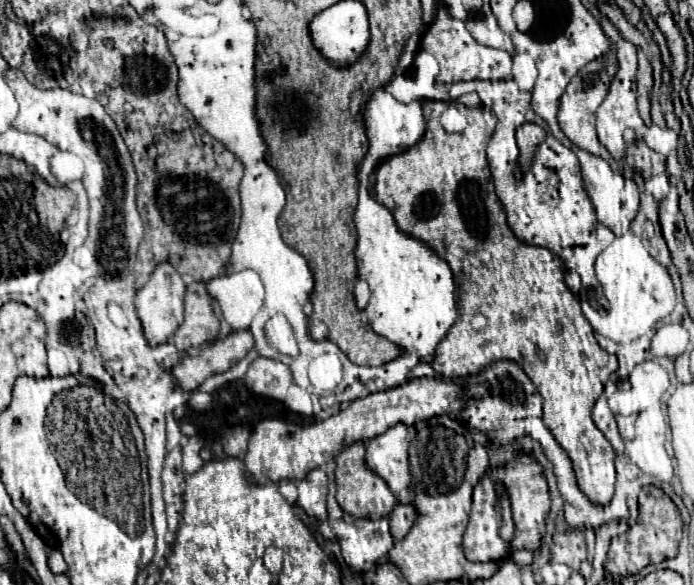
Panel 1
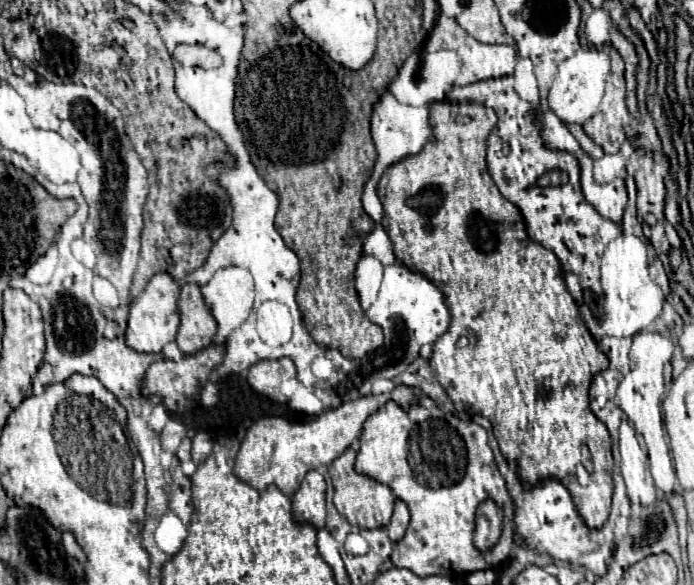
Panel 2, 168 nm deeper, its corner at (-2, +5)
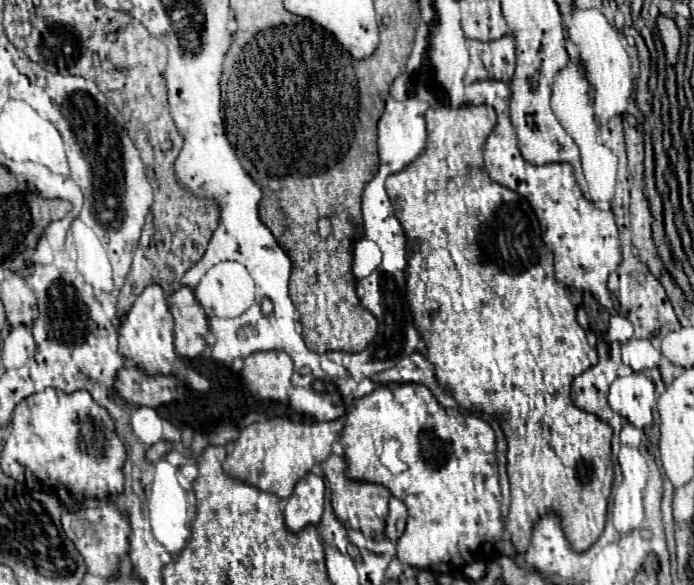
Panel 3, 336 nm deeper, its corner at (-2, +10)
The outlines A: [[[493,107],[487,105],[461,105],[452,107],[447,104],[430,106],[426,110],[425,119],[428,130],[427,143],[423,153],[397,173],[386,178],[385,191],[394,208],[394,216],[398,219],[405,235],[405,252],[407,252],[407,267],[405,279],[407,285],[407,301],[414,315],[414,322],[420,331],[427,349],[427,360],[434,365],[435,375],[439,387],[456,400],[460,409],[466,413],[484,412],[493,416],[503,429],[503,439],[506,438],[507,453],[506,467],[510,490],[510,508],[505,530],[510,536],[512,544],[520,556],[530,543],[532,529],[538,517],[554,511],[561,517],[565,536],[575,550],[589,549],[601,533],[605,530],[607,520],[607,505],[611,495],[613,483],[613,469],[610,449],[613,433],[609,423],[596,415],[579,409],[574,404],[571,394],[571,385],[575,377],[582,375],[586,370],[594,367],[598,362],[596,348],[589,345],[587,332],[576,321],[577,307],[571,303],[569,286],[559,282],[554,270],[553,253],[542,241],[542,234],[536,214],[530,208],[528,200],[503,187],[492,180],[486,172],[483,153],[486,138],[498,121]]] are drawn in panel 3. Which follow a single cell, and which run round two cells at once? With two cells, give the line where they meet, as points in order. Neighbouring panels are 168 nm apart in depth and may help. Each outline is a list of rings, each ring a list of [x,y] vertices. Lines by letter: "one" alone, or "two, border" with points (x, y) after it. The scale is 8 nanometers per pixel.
A: one

